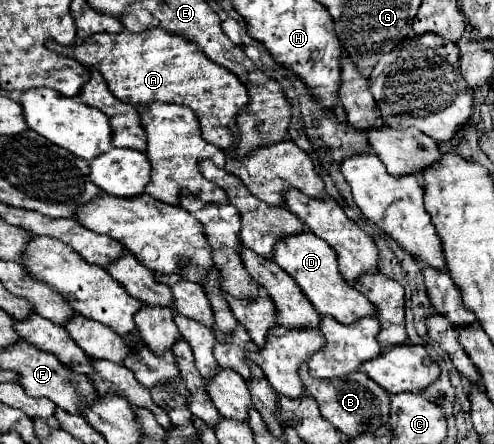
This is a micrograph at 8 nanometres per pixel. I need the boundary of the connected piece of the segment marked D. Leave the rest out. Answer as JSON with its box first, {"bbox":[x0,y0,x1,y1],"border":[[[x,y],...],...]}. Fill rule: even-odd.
{"bbox":[274,230,376,324],"border":[[[304,230],[296,236],[286,236],[274,246],[274,260],[276,264],[286,270],[296,284],[302,288],[306,298],[312,302],[316,312],[320,316],[332,316],[340,324],[352,324],[364,316],[376,316],[376,308],[364,294],[356,292],[352,284],[348,284],[340,270],[338,270],[338,258],[336,252],[318,236],[314,236],[310,230]]]}

